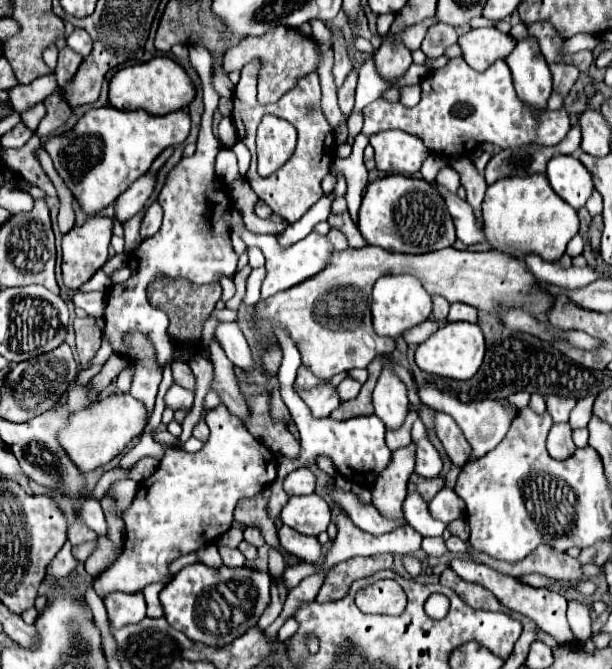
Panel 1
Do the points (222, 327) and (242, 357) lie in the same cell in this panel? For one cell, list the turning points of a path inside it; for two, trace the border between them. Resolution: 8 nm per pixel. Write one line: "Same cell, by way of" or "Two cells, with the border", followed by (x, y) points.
Same cell, by way of (237, 342)

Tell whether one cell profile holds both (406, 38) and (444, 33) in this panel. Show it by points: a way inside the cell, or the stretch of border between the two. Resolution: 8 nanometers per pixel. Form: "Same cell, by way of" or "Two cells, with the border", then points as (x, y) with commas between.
Two cells, with the border (420, 49), (421, 44), (425, 39), (427, 30), (431, 26), (438, 24), (440, 21)

